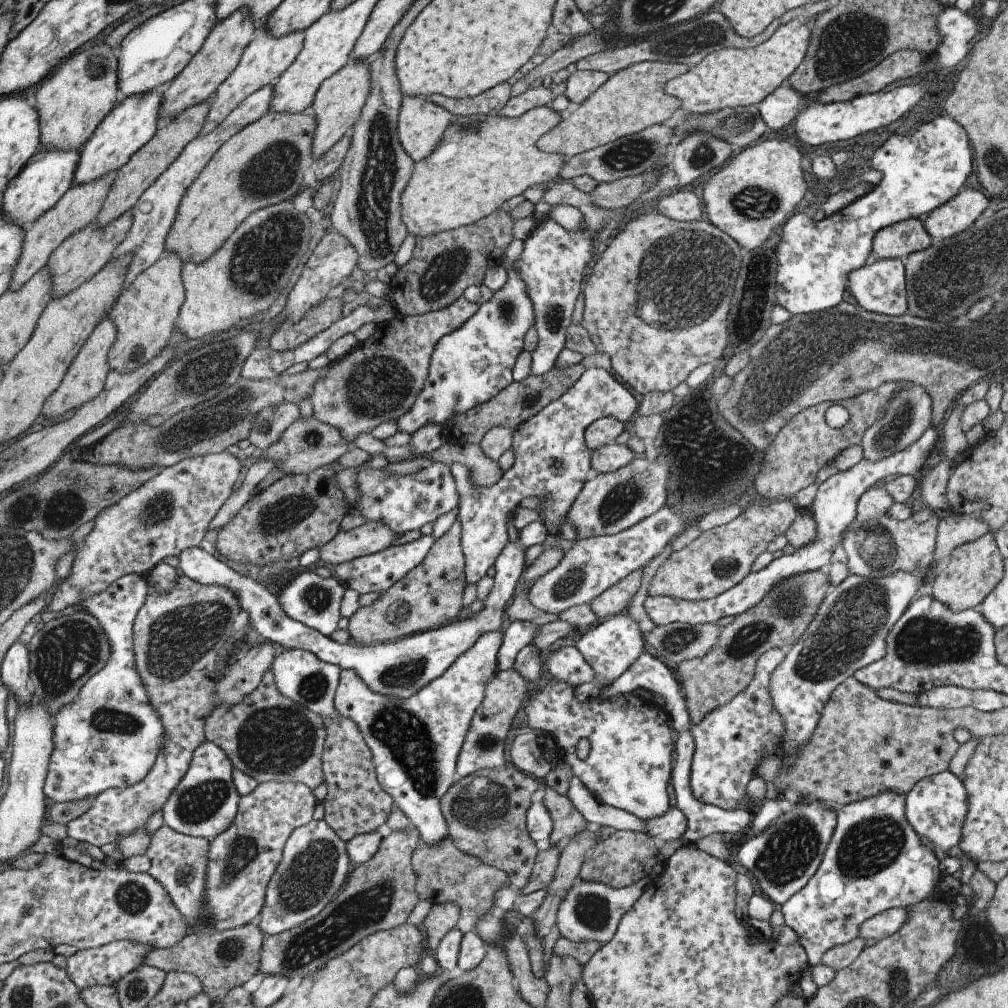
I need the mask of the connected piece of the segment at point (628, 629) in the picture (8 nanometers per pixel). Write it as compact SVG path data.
M626 611L615 615L610 620L604 620L602 624L591 627L585 631L579 631L570 640L584 661L596 672L597 680L575 688L575 693L581 701L588 701L598 697L602 688L610 686L616 678L619 678L636 661L636 658L645 651L642 634L638 622Z

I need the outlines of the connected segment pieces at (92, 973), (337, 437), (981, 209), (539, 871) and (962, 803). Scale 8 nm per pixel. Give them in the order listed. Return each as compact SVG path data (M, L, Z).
M119 941L96 949L78 951L74 956L68 958L67 976L78 989L97 985L114 986L122 976L129 974L139 965L146 964L143 962L145 956L153 950L149 945L138 945L131 941Z
M301 416L284 430L276 443L264 451L258 451L258 458L273 461L273 468L286 473L286 475L302 475L313 472L321 467L334 466L342 454L348 452L351 446L341 436L341 433L331 425L325 424L315 418L302 418Z
M974 188L962 189L957 196L932 210L923 219L931 238L951 238L973 226L989 212L988 197Z
M552 845L548 849L539 850L535 864L526 887L520 890L523 894L546 889L552 882L559 859L561 856L561 845Z
M949 770L920 780L910 793L905 796L905 820L918 837L924 836L932 842L934 852L944 860L953 846L959 843L961 827L967 814L967 797L965 787L960 779Z

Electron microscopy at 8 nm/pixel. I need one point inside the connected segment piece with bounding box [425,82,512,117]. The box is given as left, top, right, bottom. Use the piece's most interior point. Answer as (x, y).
(491, 102)

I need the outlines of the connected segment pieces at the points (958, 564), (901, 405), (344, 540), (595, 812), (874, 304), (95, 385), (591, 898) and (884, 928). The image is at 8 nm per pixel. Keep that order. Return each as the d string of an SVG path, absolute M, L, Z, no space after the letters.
M985 533L974 541L959 545L950 556L947 566L937 575L932 584L934 601L945 605L952 613L978 608L991 594L1003 578L1003 559L1000 555L995 536Z
M906 382L907 386L891 398L886 406L882 418L871 425L861 439L863 458L867 461L877 462L897 451L905 450L910 444L918 441L918 438L932 426L933 399L924 385Z
M365 522L348 532L340 531L331 542L322 546L317 564L333 569L344 562L385 550L400 536L392 533L389 526Z
M571 777L567 798L574 804L577 812L588 822L609 828L610 831L639 831L647 834L643 828L643 820L621 809L604 805L579 782L577 777Z
M877 259L873 264L864 264L857 270L848 274L847 286L854 296L854 300L860 304L863 310L873 314L888 316L901 316L907 314L906 274L904 259Z
M110 318L104 319L86 340L85 346L70 364L57 390L54 390L45 401L42 414L47 418L62 417L66 413L93 400L104 389L109 368L109 353L117 338L117 327Z
M645 877L631 886L614 889L600 882L576 880L568 895L560 901L557 925L560 935L571 942L595 941L607 944L618 929L622 916L643 894L652 877Z
M895 907L881 914L868 918L859 929L859 938L882 941L895 934L905 923L907 918L905 908Z

